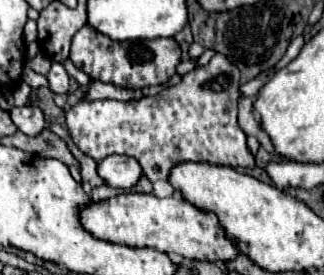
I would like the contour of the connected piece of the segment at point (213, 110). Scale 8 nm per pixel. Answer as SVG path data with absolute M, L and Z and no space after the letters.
M213 55L213 59L205 65L205 67L197 67L193 71L189 71L183 81L179 85L173 85L165 91L161 91L159 95L155 97L141 97L137 101L111 101L111 99L105 99L105 101L79 101L75 107L71 107L67 111L67 131L73 139L73 143L89 157L93 157L97 163L103 161L103 157L109 157L109 155L129 155L129 157L135 157L141 167L143 167L143 175L155 183L155 181L167 181L169 175L171 175L171 169L173 165L179 165L179 163L185 163L185 161L193 161L193 163L211 163L211 165L227 165L227 167L233 167L233 169L247 169L247 167L255 167L255 157L253 153L249 151L247 147L247 135L243 133L243 129L237 125L237 101L239 101L239 69L225 57L225 55Z

